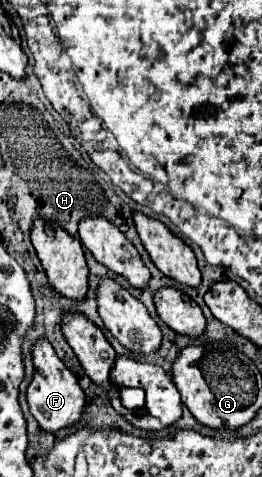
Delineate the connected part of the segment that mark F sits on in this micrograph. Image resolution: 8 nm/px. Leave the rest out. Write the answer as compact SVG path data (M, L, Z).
M42 339L38 345L34 345L32 353L34 353L36 373L28 387L28 405L30 405L30 413L34 415L38 425L48 433L56 433L64 427L80 423L84 409L86 409L86 395L80 389L78 379L58 359L58 355L54 353L52 345L46 339Z

